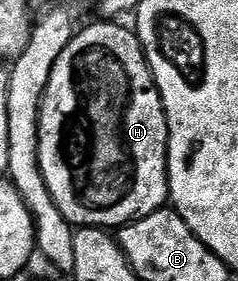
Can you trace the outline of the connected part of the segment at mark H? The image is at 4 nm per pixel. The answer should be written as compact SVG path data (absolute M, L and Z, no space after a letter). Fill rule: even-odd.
M99 21L91 23L87 28L76 30L75 36L65 45L61 57L57 57L57 65L53 65L53 73L49 77L49 85L45 89L45 97L41 105L39 118L39 160L41 173L45 173L45 185L49 185L49 193L53 193L53 201L57 201L57 209L76 228L101 227L118 229L124 223L133 223L137 219L149 217L155 211L164 210L168 206L171 193L171 182L167 176L167 146L169 145L169 129L167 114L163 108L163 98L155 84L151 66L147 63L147 54L139 43L139 37L130 26L122 27L119 21Z

